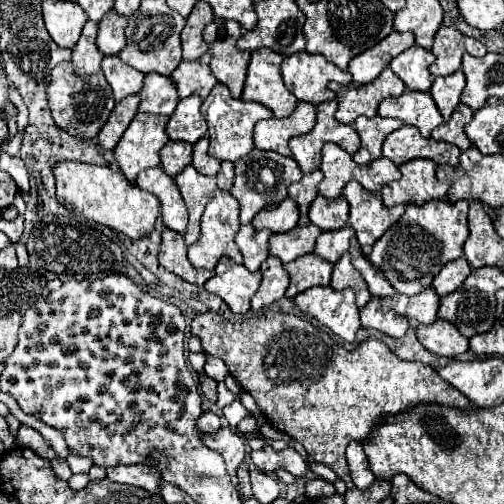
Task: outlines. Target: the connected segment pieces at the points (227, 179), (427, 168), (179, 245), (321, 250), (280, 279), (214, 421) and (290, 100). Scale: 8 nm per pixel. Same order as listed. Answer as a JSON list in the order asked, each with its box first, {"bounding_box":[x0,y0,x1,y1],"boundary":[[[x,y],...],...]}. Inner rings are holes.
[{"bounding_box":[216,161,234,191],"boundary":[[[222,161],[222,169],[216,175],[216,179],[218,179],[218,187],[222,191],[230,191],[230,187],[234,183],[234,165],[230,161]]]},{"bounding_box":[380,159,448,207],"boundary":[[[410,159],[406,161],[404,165],[400,165],[400,173],[402,177],[398,181],[392,181],[388,185],[382,187],[380,195],[382,195],[382,201],[386,207],[394,207],[398,203],[426,203],[426,201],[432,201],[432,199],[446,199],[446,193],[448,193],[448,181],[440,183],[436,179],[436,163],[430,161],[430,159]]]},{"bounding_box":[158,229,214,285],"boundary":[[[164,229],[162,231],[162,245],[160,245],[160,253],[158,253],[158,261],[160,265],[182,277],[184,281],[188,283],[194,283],[194,285],[204,285],[214,273],[212,271],[206,271],[206,269],[196,269],[188,257],[186,257],[186,243],[184,243],[184,237],[182,233],[178,231],[170,231],[170,229]]]},{"bounding_box":[314,227,354,263],"boundary":[[[342,227],[336,231],[322,231],[322,235],[316,241],[314,253],[320,255],[322,259],[336,263],[344,251],[348,251],[348,241],[354,235],[352,227]]]},{"bounding_box":[252,255,290,311],"boundary":[[[272,255],[262,263],[260,271],[262,271],[262,283],[256,295],[252,297],[252,311],[260,311],[266,305],[282,299],[290,283],[290,275],[286,273],[284,265]]]},{"bounding_box":[196,413,220,433],"boundary":[[[202,413],[202,417],[196,421],[196,425],[202,433],[216,433],[220,429],[220,419],[216,413]]]},{"bounding_box":[242,49,298,117],"boundary":[[[272,49],[254,51],[250,57],[242,99],[266,105],[272,109],[274,117],[288,117],[298,99],[286,89],[280,75],[280,63],[282,55],[274,53]]]}]

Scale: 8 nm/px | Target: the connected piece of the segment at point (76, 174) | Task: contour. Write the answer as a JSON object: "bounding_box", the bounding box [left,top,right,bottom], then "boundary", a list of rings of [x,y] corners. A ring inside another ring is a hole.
{"bounding_box":[52,161,160,239],"boundary":[[[60,161],[54,165],[52,173],[56,177],[56,197],[62,205],[70,205],[84,217],[124,233],[130,239],[140,239],[154,229],[156,217],[160,215],[160,201],[152,193],[128,183],[120,169],[80,161]]]}

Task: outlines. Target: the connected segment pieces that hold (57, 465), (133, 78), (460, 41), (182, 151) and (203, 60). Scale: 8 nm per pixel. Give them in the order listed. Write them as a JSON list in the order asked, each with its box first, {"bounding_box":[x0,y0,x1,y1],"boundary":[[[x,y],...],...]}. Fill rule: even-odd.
[{"bounding_box":[52,457,72,481],"boundary":[[[54,457],[54,459],[52,459],[52,469],[54,469],[56,477],[60,477],[60,479],[64,479],[64,481],[68,481],[68,479],[70,479],[70,475],[72,475],[72,471],[70,471],[68,463],[66,463],[64,459],[58,459],[58,457]]]},{"bounding_box":[102,57,144,101],"boundary":[[[104,57],[102,71],[104,71],[108,83],[112,85],[116,101],[120,101],[128,95],[140,93],[142,83],[144,83],[144,75],[140,71],[136,71],[134,67],[122,63],[120,57]]]},{"bounding_box":[430,27,486,75],"boundary":[[[440,27],[432,45],[432,53],[436,55],[436,61],[430,65],[430,73],[450,75],[458,71],[462,55],[466,51],[474,57],[482,57],[486,53],[486,47],[480,41],[462,35],[454,27]]]},{"bounding_box":[162,141,192,177],"boundary":[[[168,141],[162,151],[162,169],[170,175],[176,177],[186,165],[192,163],[192,145],[186,141]]]},{"bounding_box":[170,53,218,99],"boundary":[[[204,53],[196,61],[180,61],[178,69],[170,75],[172,81],[178,87],[180,97],[190,97],[198,93],[202,99],[206,99],[212,91],[212,87],[218,83],[216,77],[210,73],[208,63],[212,59],[212,53]]]}]

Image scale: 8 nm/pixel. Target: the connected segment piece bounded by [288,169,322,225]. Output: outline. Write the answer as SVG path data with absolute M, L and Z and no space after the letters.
M316 169L316 171L308 173L308 175L302 175L302 181L290 185L288 197L294 199L298 203L298 207L300 207L300 221L298 221L298 225L308 225L308 221L310 221L308 219L308 209L310 209L312 201L318 195L318 183L320 181L322 181L322 171Z

